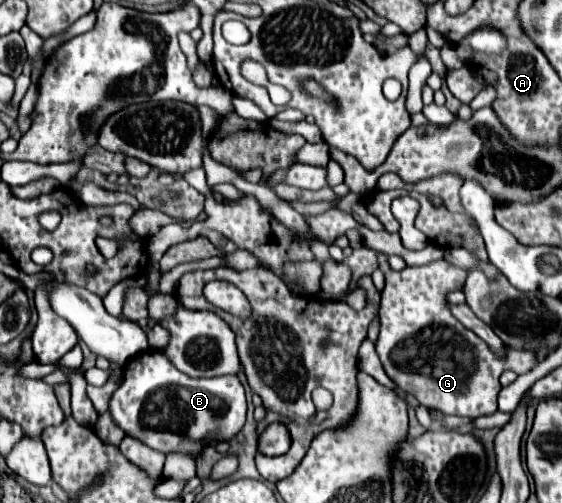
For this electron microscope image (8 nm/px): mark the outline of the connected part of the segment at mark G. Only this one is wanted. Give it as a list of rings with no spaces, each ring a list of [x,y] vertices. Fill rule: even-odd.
[[[382,254],[380,268],[386,276],[386,286],[381,292],[376,352],[390,380],[426,408],[436,408],[446,414],[494,414],[498,410],[496,398],[502,388],[498,382],[500,374],[504,370],[516,370],[516,374],[528,372],[536,364],[532,352],[508,348],[508,360],[498,360],[474,332],[454,318],[448,308],[448,292],[464,288],[468,276],[464,268],[446,260],[434,260],[426,266],[406,266],[396,272],[386,264],[386,256]],[[408,342],[432,342],[428,362],[424,362],[426,368],[408,368]],[[466,356],[472,356],[470,368]]]

